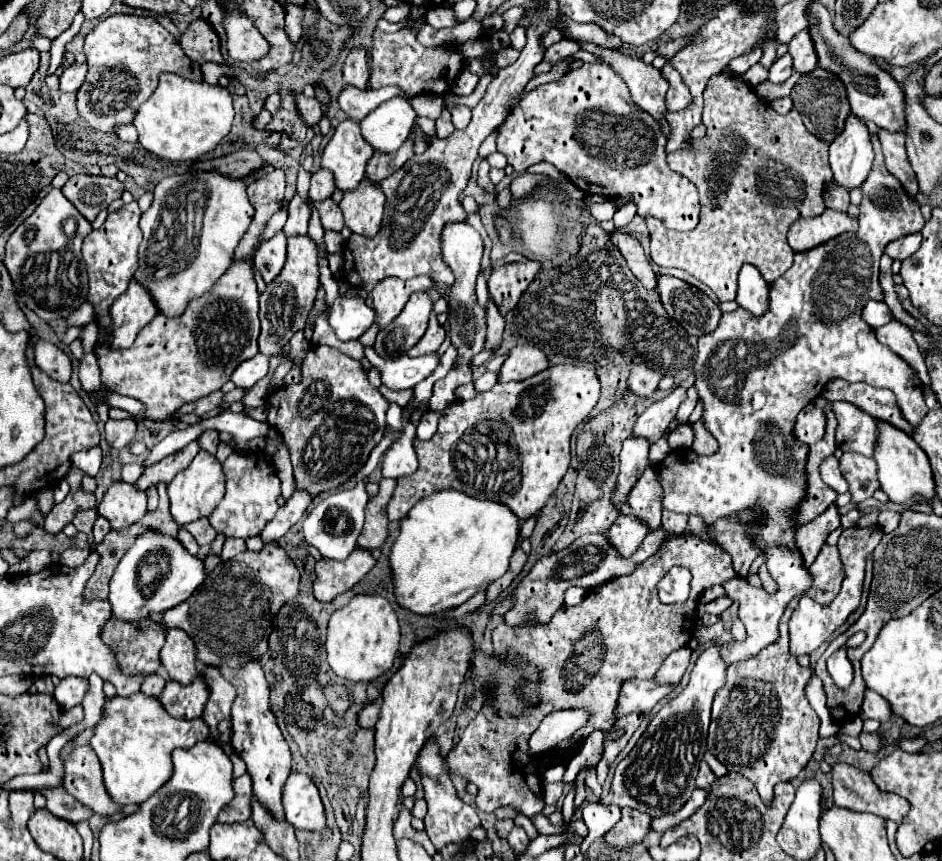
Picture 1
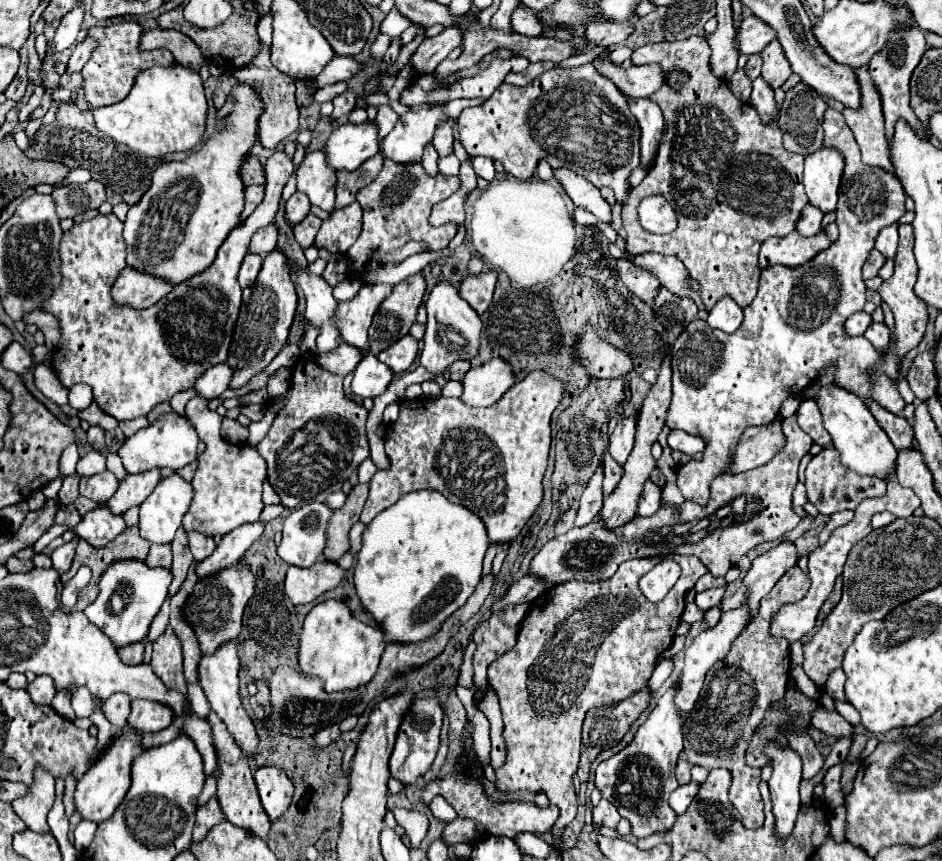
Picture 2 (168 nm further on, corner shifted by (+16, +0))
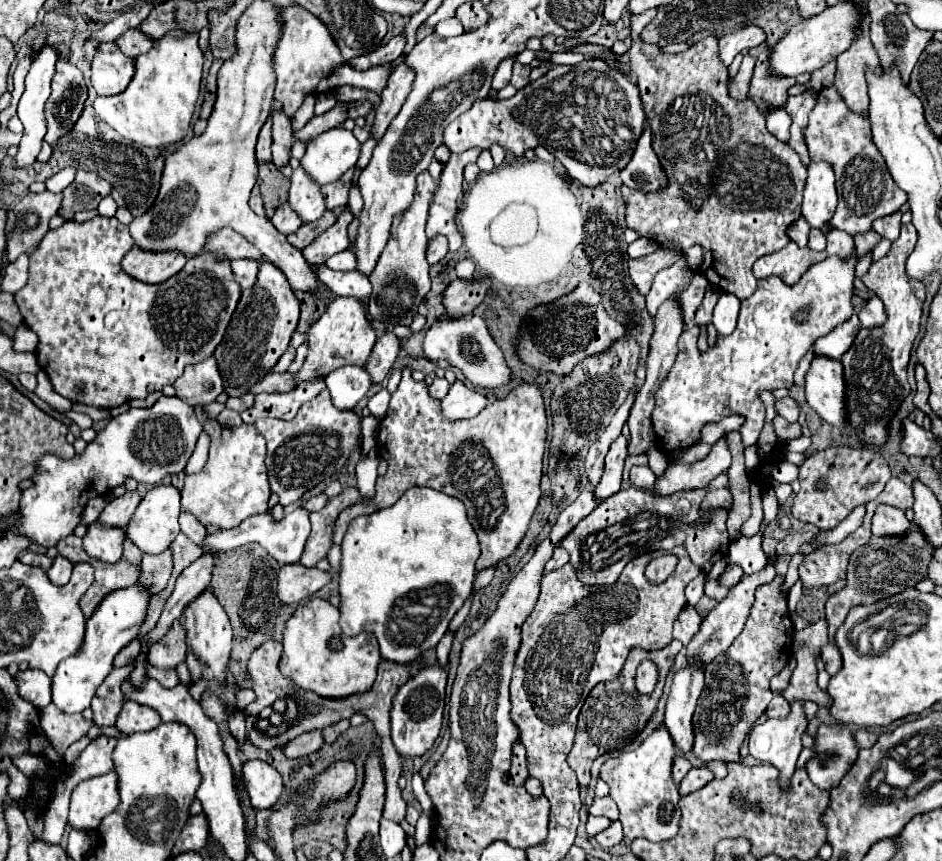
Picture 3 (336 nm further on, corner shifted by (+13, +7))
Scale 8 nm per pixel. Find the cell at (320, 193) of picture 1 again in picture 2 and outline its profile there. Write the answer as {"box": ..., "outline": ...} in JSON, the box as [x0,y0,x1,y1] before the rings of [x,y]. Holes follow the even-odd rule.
{"box":[284,193,310,227],"outline":[[[294,193],[294,195],[286,201],[286,209],[284,209],[284,211],[286,211],[284,217],[286,217],[288,225],[294,227],[294,225],[302,223],[304,217],[310,213],[310,203],[308,203],[308,199],[304,199],[304,195]]]}

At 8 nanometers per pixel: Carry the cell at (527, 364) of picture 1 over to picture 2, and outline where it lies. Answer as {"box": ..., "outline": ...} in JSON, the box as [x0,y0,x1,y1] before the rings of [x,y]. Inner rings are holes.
{"box":[460,359,516,407],"outline":[[[492,359],[480,367],[472,367],[462,379],[460,401],[468,407],[494,405],[516,383],[512,367],[502,359]]]}

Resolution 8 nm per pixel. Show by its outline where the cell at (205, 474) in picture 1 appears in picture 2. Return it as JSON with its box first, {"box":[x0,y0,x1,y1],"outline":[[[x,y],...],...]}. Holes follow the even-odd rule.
{"box":[140,473,192,543],"outline":[[[172,473],[162,479],[148,499],[140,505],[140,537],[150,543],[172,543],[176,529],[182,525],[184,511],[192,501],[192,485]]]}

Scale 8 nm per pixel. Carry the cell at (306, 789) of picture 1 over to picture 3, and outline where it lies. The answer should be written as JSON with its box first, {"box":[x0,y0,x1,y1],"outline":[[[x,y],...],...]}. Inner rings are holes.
{"box":[243,760,283,810],"outline":[[[249,760],[243,764],[243,780],[253,808],[269,810],[281,798],[283,776],[263,760]]]}

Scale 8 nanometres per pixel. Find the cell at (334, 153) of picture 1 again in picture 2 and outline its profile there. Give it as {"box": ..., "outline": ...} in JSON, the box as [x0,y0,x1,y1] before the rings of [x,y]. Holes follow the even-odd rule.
{"box":[296,151,336,213],"outline":[[[322,151],[308,153],[302,165],[296,169],[298,191],[302,191],[310,199],[310,205],[324,209],[326,213],[334,211],[334,179],[336,175],[328,171]]]}

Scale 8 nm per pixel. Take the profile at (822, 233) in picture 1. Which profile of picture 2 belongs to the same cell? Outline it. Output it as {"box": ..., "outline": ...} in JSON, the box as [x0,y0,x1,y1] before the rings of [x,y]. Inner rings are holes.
{"box":[758,231,830,269],"outline":[[[796,231],[792,235],[786,235],[784,239],[770,237],[760,247],[758,267],[766,269],[766,267],[782,265],[788,269],[796,269],[806,265],[810,259],[814,259],[820,251],[828,247],[830,247],[830,239],[826,237],[826,233],[816,233],[808,239],[796,235]]]}

